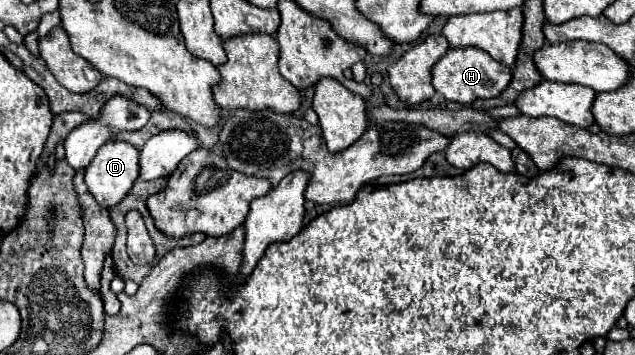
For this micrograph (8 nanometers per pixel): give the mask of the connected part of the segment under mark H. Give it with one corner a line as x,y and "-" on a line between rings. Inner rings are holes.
467,46
465,50
453,50
449,48
447,54
433,66
433,86
439,94
445,96
445,100
459,102
459,104
471,104
477,98
495,98
499,96
511,82
511,68
489,58
483,50
475,50
473,46

